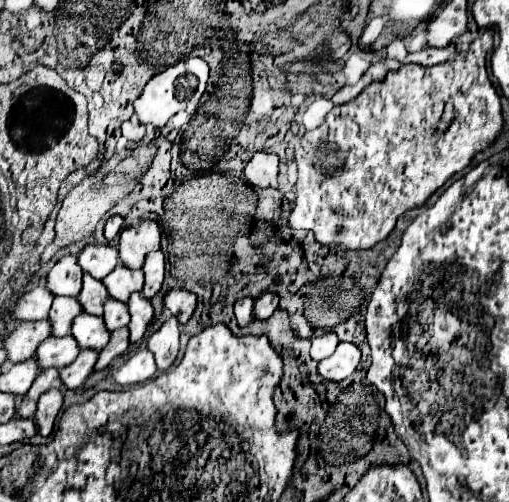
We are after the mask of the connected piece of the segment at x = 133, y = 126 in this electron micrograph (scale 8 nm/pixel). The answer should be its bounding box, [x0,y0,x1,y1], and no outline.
[121,115,146,142]

